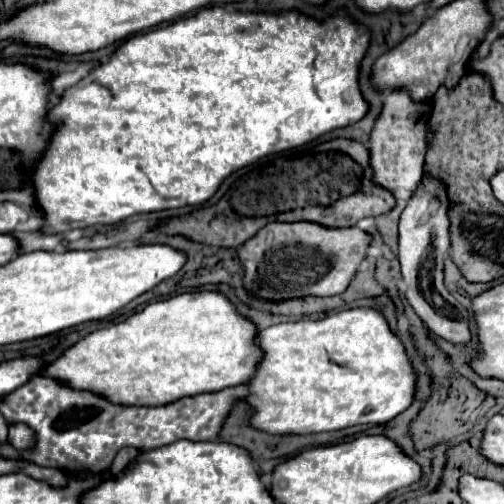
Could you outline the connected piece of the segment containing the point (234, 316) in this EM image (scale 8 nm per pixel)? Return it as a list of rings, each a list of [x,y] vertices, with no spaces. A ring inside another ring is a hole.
[[[183,292],[173,298],[153,302],[125,322],[97,330],[79,340],[61,358],[51,362],[51,370],[47,370],[43,376],[55,376],[67,382],[71,388],[85,388],[97,394],[103,392],[103,396],[111,398],[111,402],[117,400],[119,404],[129,406],[159,406],[169,400],[173,402],[175,398],[217,392],[251,380],[263,360],[263,350],[255,342],[257,336],[259,328],[255,322],[243,316],[223,292]]]

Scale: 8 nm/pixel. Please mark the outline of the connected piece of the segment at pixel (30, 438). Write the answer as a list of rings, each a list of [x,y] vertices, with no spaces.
[[[11,424],[8,428],[7,440],[15,448],[27,448],[27,450],[31,450],[35,446],[35,432],[27,424]]]

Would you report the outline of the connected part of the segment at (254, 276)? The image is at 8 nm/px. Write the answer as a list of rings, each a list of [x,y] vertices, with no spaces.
[[[271,222],[259,234],[239,246],[239,258],[245,264],[247,290],[269,298],[285,300],[297,296],[335,296],[347,290],[349,282],[367,256],[373,236],[351,228],[327,228],[315,222]]]

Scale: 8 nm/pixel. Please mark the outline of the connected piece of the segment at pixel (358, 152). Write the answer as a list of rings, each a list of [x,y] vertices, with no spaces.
[[[339,138],[339,140],[335,140],[335,150],[341,150],[341,152],[349,154],[361,168],[371,168],[369,166],[369,148],[365,144],[353,142],[353,140],[347,142],[347,140]]]

